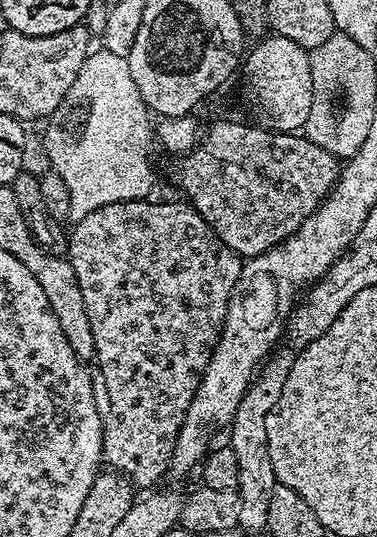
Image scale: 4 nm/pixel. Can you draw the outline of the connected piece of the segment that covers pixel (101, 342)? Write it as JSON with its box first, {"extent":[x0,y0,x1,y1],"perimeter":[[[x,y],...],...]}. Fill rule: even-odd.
{"extent":[68,200,242,488],"perimeter":[[[142,200],[139,202],[120,202],[119,204],[109,204],[107,206],[100,206],[98,210],[92,210],[91,213],[84,215],[80,219],[81,222],[74,228],[73,234],[68,235],[69,240],[69,252],[68,259],[71,264],[71,268],[75,268],[75,278],[79,280],[79,292],[83,292],[83,308],[87,308],[87,320],[91,320],[91,334],[93,336],[93,351],[95,353],[95,363],[101,369],[101,382],[105,385],[105,394],[109,397],[109,410],[107,406],[107,413],[103,418],[103,425],[105,431],[103,432],[103,448],[101,449],[104,461],[109,462],[114,471],[118,474],[124,474],[134,487],[141,488],[141,486],[153,486],[162,477],[163,479],[169,472],[169,461],[171,456],[175,452],[175,442],[179,436],[179,432],[183,428],[185,423],[185,417],[187,416],[187,410],[191,408],[191,402],[195,396],[197,389],[199,388],[205,370],[209,366],[209,361],[213,356],[213,350],[217,346],[217,340],[221,336],[221,329],[225,327],[225,317],[229,311],[229,302],[233,298],[233,289],[235,284],[239,280],[239,272],[241,271],[242,257],[240,254],[236,254],[231,248],[227,248],[227,244],[223,244],[223,240],[219,240],[219,236],[215,236],[215,232],[207,224],[207,220],[203,220],[203,216],[199,216],[199,212],[196,208],[189,205],[188,201],[180,200],[181,202],[153,202],[154,200]]]}

